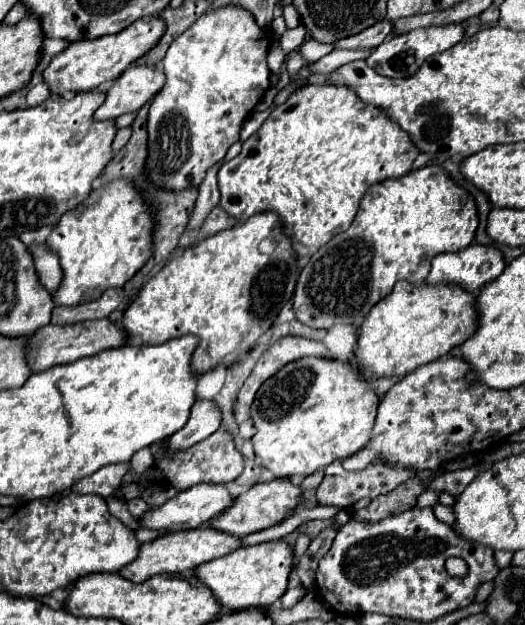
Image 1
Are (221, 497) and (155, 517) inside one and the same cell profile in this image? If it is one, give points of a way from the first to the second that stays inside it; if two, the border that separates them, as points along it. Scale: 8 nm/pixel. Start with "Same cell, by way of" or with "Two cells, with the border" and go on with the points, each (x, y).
Same cell, by way of (201, 501), (184, 513)

